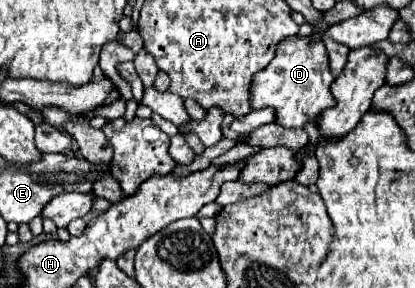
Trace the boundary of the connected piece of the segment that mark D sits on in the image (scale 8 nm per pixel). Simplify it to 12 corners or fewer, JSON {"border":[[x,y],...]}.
{"border":[[290,36],[252,80],[252,108],[302,128],[326,108],[324,42]]}

